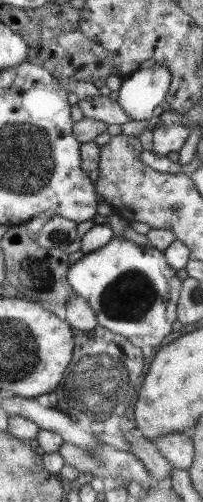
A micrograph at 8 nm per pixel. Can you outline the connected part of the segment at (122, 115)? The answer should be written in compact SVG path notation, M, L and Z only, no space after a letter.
M100 95L79 100L77 106L81 109L84 118L102 121L106 125L122 125L131 120L117 102L110 100L108 96Z

